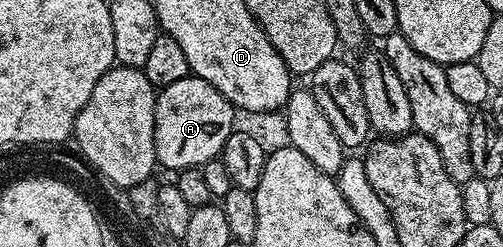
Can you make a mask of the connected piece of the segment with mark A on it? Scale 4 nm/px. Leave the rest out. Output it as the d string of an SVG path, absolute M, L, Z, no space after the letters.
M193 74L180 78L180 82L172 82L172 86L164 86L157 93L156 102L156 158L161 167L174 168L201 168L210 160L221 157L224 142L236 130L234 105L216 90L204 78Z

